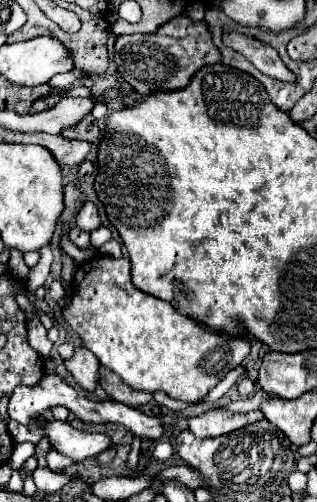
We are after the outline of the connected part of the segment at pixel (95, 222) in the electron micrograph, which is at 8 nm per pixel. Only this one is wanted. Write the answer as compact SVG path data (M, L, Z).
M86 200L86 204L82 206L82 210L76 216L76 228L80 228L82 232L92 232L100 226L102 226L102 222L100 222L100 214L98 214L96 204Z

